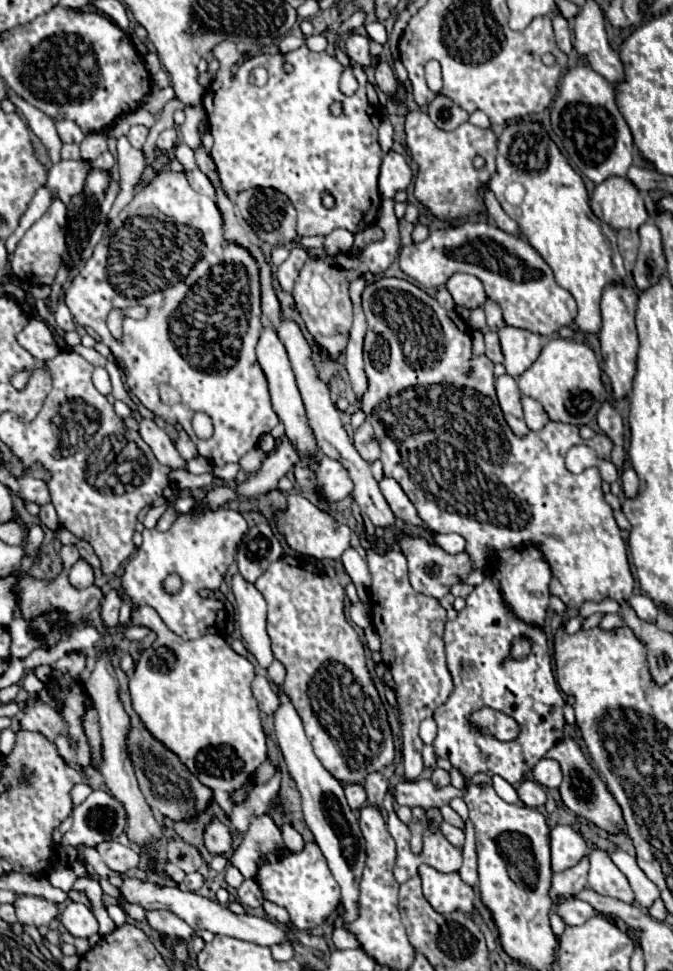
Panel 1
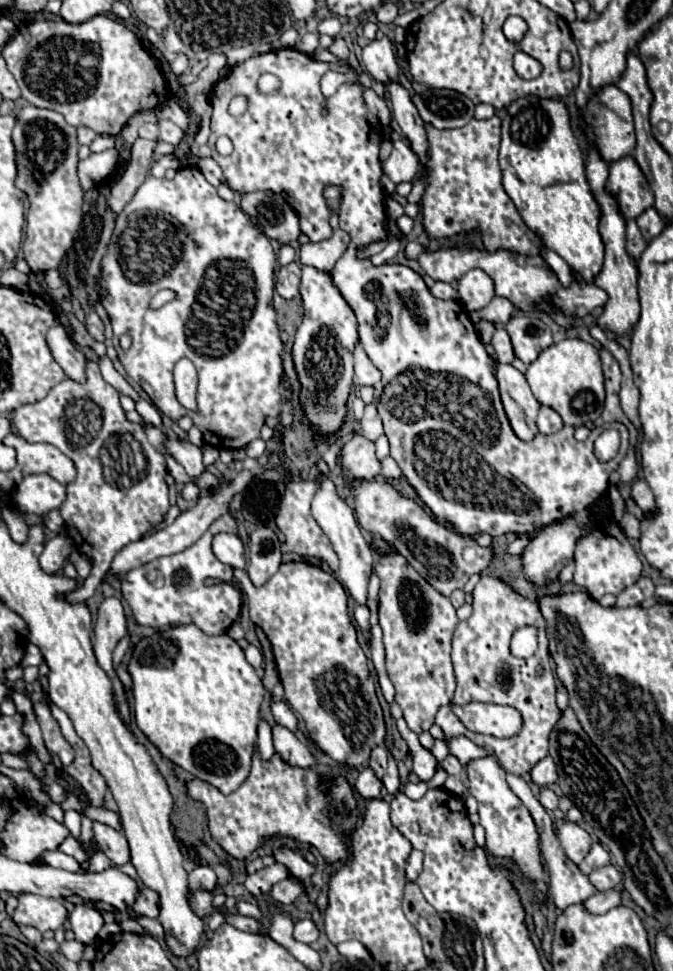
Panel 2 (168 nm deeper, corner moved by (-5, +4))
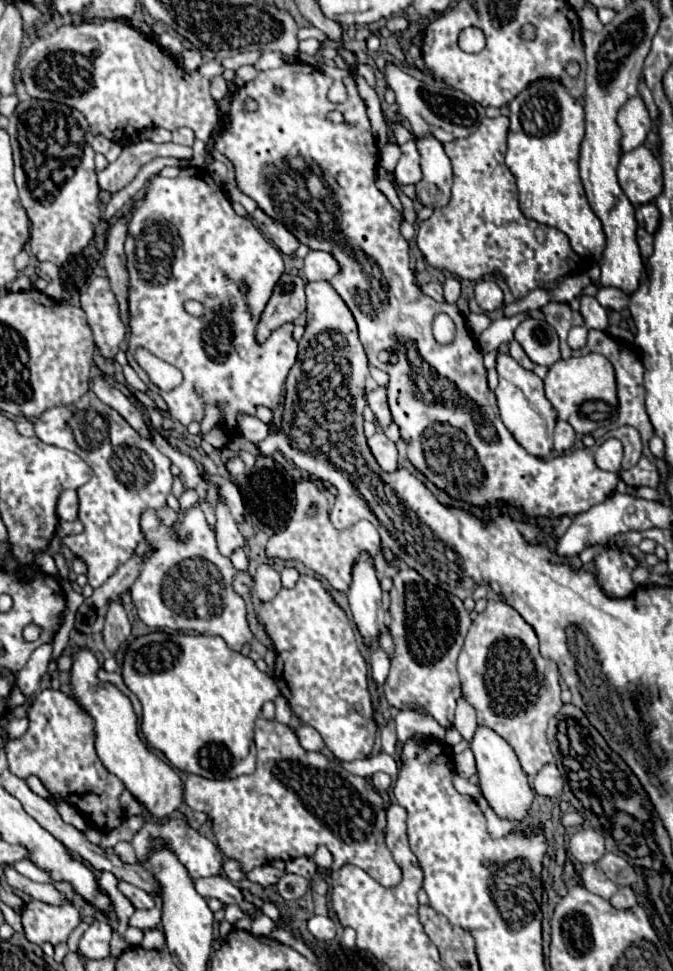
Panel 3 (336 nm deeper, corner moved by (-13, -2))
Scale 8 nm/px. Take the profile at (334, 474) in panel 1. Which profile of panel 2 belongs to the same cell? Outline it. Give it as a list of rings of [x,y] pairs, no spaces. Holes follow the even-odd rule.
[[[355,434],[339,454],[339,466],[349,480],[373,480],[379,476],[381,464],[375,458],[375,444]]]

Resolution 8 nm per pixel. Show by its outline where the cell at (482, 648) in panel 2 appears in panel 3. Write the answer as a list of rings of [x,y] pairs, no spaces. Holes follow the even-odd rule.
[[[491,600],[469,628],[457,670],[463,696],[477,710],[477,722],[493,728],[513,746],[529,776],[535,776],[545,764],[553,762],[545,730],[549,718],[563,706],[559,670],[553,660],[545,660],[539,654],[535,630],[519,612],[503,600]]]

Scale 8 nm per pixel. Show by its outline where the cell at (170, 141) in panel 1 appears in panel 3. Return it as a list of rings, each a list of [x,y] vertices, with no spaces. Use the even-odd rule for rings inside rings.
[[[177,128],[177,130],[173,130],[173,142],[175,142],[175,144],[193,146],[195,134],[191,132],[191,128]]]

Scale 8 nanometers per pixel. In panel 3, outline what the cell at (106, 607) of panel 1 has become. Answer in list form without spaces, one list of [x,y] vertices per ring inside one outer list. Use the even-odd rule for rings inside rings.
[[[111,602],[107,616],[105,616],[105,628],[103,628],[103,640],[107,650],[113,654],[131,634],[131,624],[127,620],[127,612],[121,606],[121,602]]]

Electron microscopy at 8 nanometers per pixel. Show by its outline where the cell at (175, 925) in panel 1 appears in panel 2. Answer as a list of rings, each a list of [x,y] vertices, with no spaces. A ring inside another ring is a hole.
[[[141,886],[141,892],[139,892],[139,898],[135,900],[133,904],[133,910],[141,916],[147,916],[147,918],[159,918],[159,894],[155,894],[153,890],[149,888],[143,888]]]

